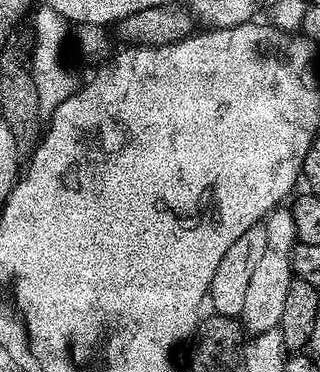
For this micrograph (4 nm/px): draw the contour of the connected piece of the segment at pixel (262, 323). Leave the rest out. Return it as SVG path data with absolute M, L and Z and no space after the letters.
M277 207L262 222L266 231L266 247L259 263L254 266L250 287L246 290L246 303L242 303L239 320L249 334L265 333L279 326L282 310L286 304L286 291L294 279L292 272L292 251L296 248L294 215L291 208Z

